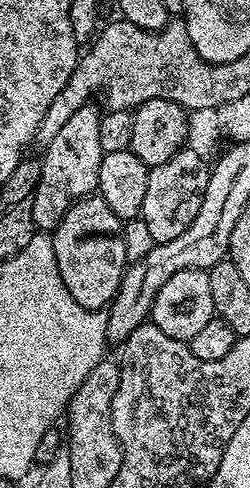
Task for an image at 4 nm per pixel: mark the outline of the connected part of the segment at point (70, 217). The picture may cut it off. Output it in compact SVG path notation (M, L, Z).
M97 196L82 198L79 202L74 202L72 208L68 208L68 212L60 220L60 224L55 226L52 231L54 239L54 251L56 252L56 264L60 268L60 276L64 280L64 288L68 288L68 292L72 292L72 300L76 300L76 304L80 304L89 310L101 310L109 307L110 302L116 296L116 292L122 283L122 275L126 273L128 261L125 254L125 236L123 234L123 219L116 216L116 212L112 212L112 208L108 208L108 204L104 204L104 200Z

